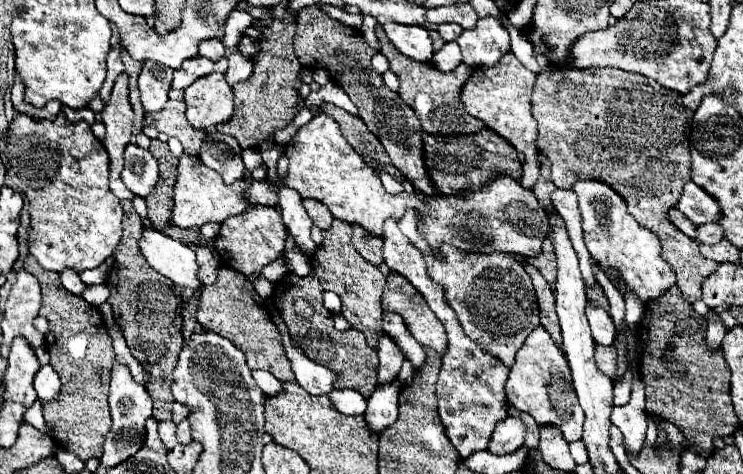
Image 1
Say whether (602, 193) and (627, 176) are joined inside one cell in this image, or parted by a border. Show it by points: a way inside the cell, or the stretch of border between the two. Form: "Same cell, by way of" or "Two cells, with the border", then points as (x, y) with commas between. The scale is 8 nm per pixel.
Two cells, with the border (573, 186), (578, 179), (599, 179), (612, 186), (625, 199), (629, 214), (641, 226), (648, 228), (653, 234), (657, 235), (662, 249)

